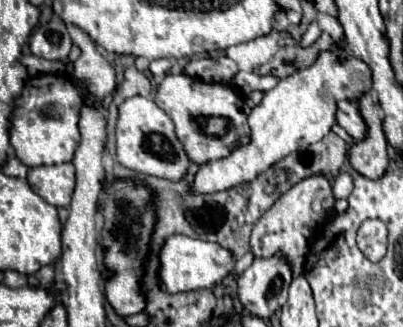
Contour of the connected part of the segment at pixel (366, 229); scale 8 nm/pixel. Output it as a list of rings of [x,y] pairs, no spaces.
[[[365,220],[357,232],[357,246],[371,262],[379,262],[387,254],[387,226]]]

